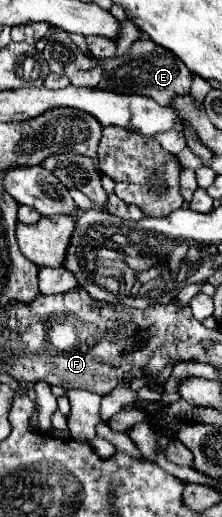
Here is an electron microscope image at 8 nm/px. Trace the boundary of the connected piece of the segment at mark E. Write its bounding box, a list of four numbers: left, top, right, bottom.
[44,31,194,105]

